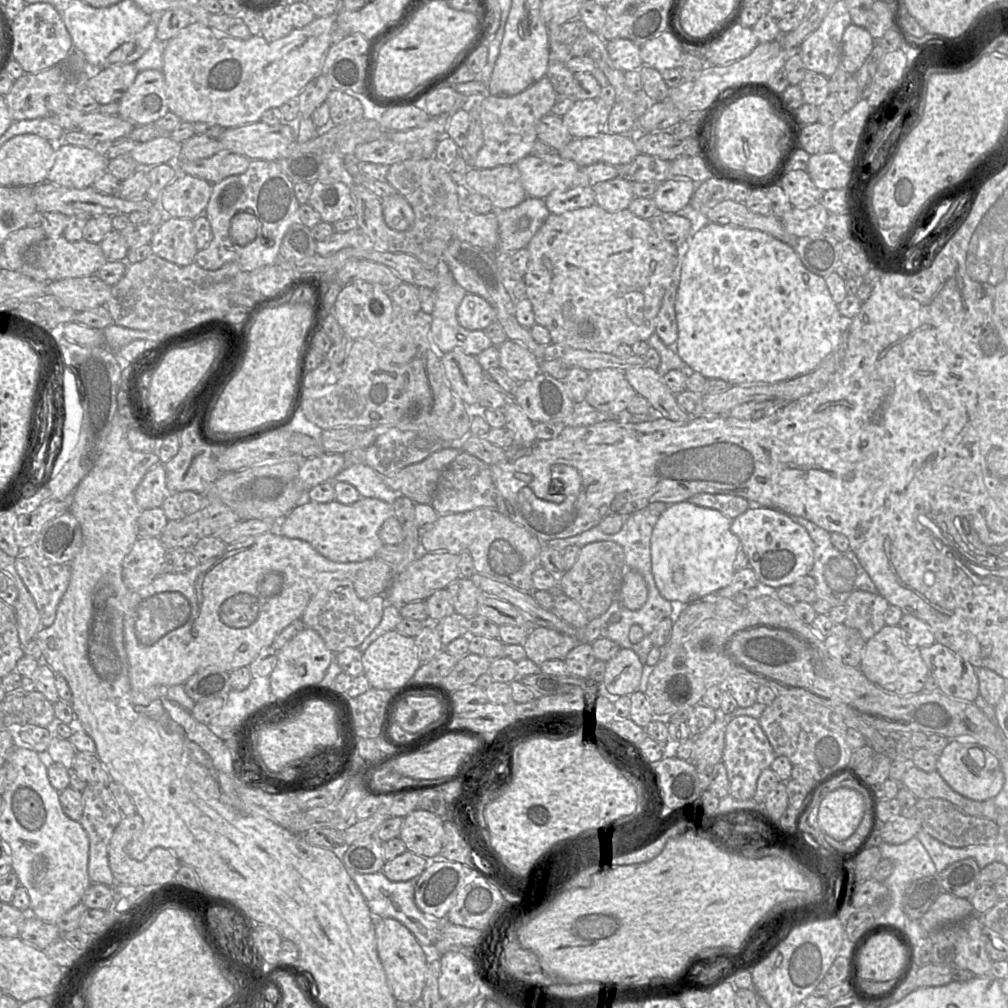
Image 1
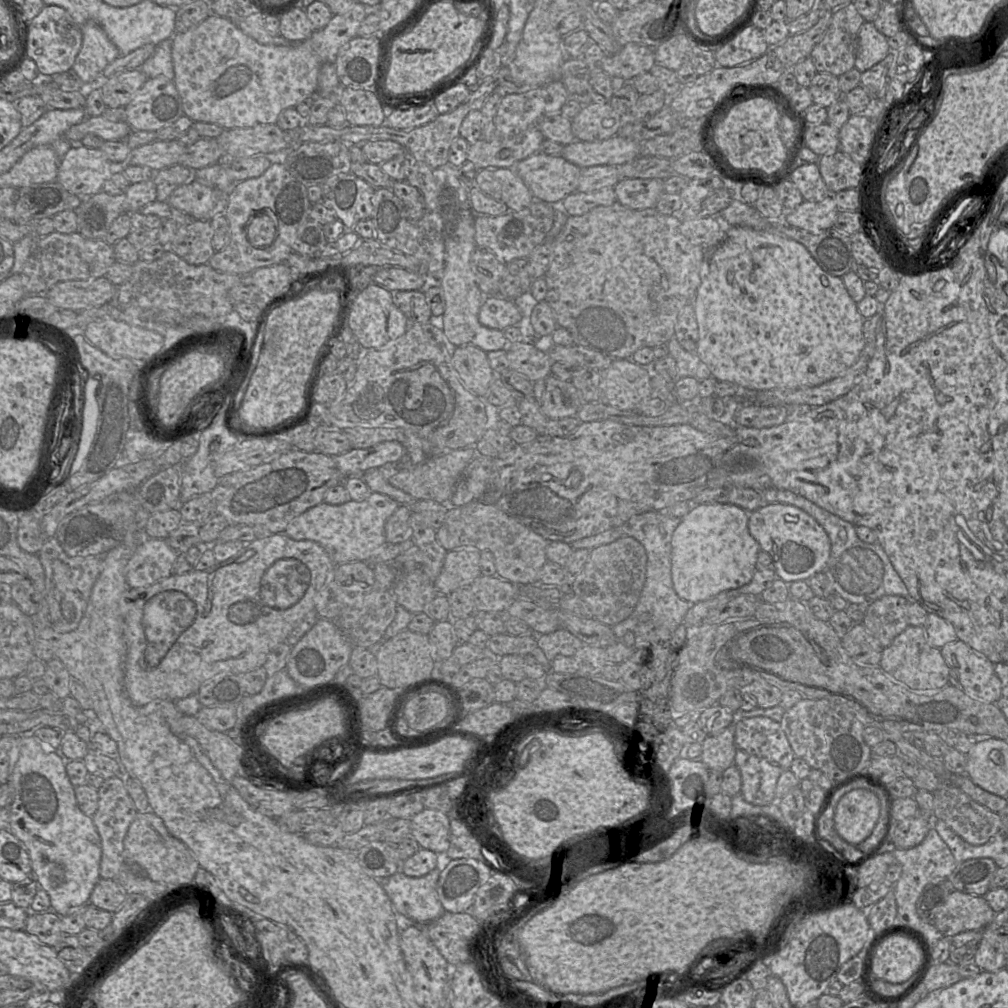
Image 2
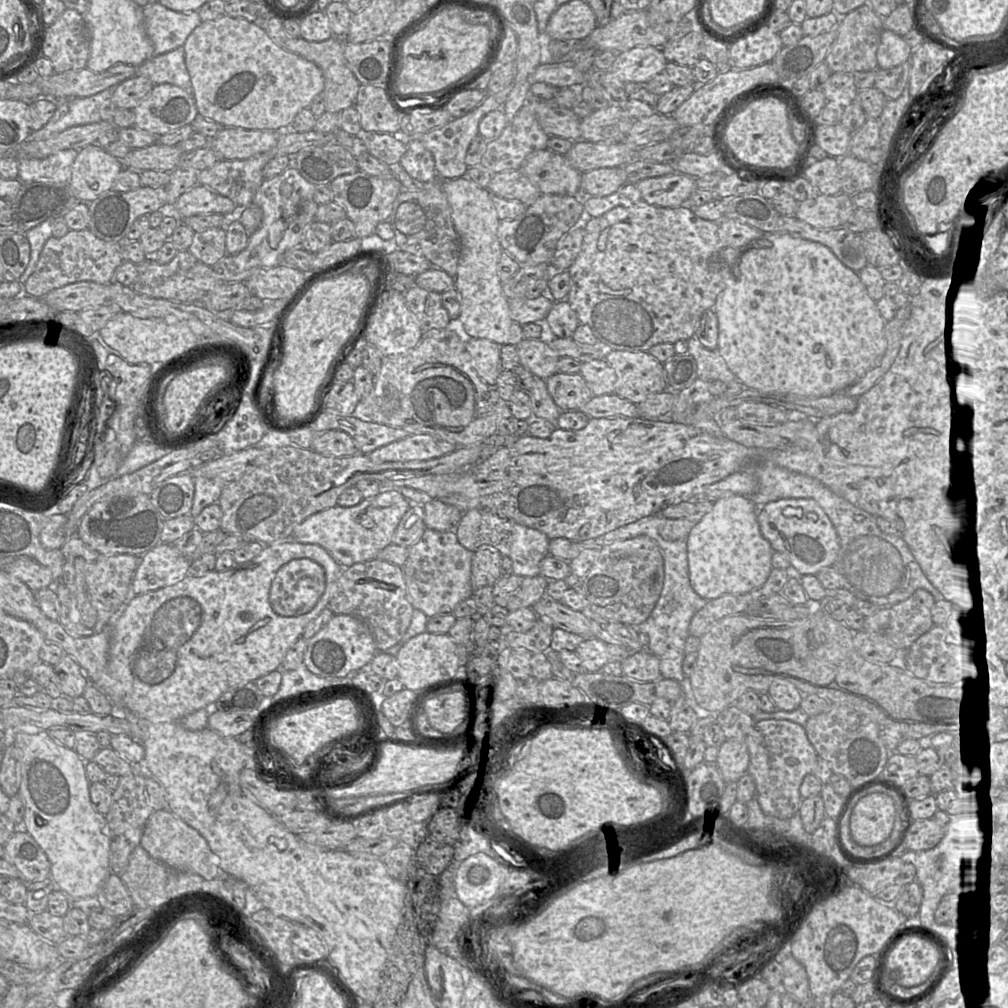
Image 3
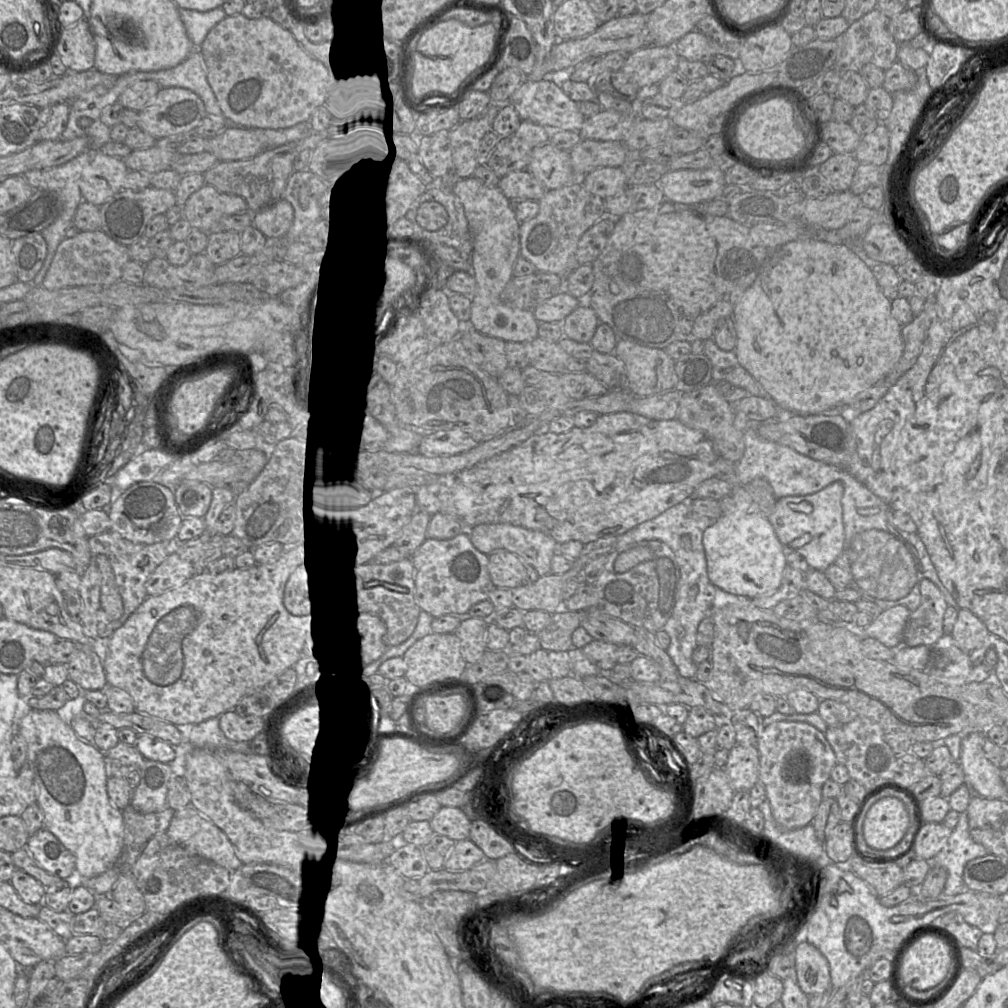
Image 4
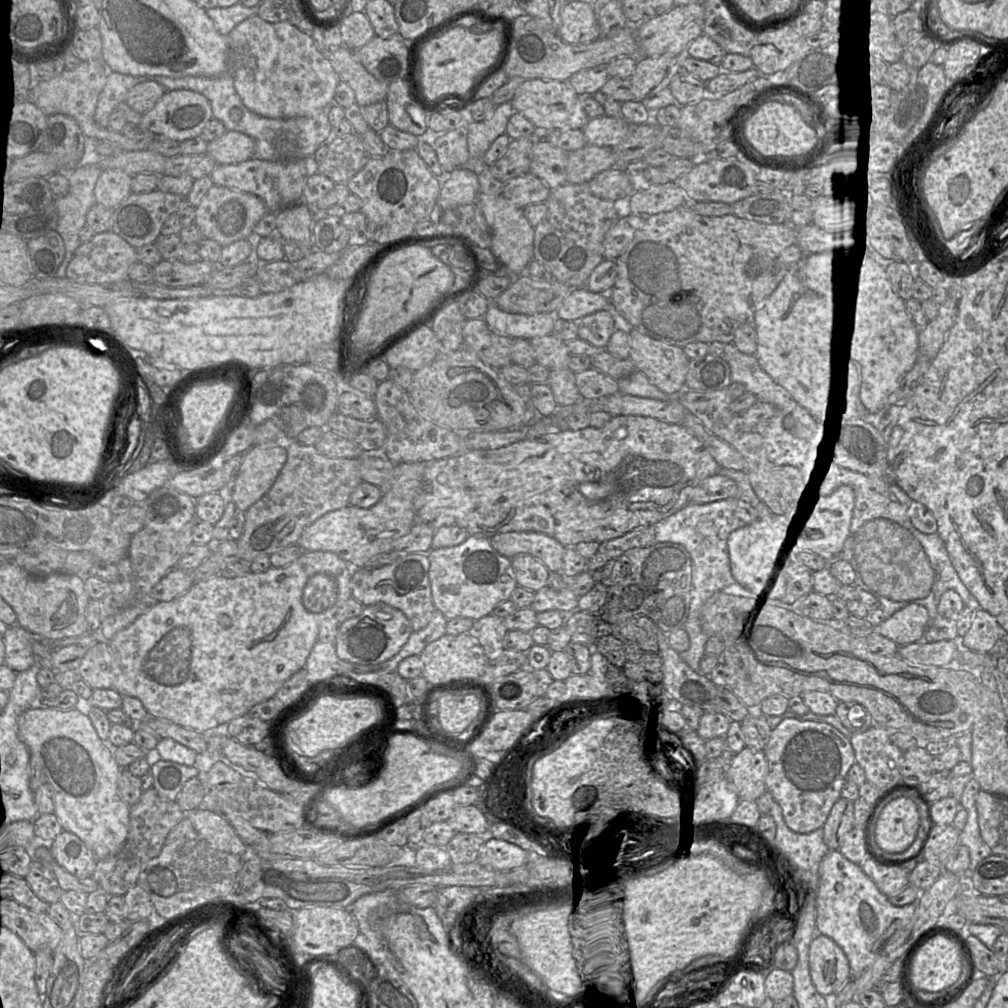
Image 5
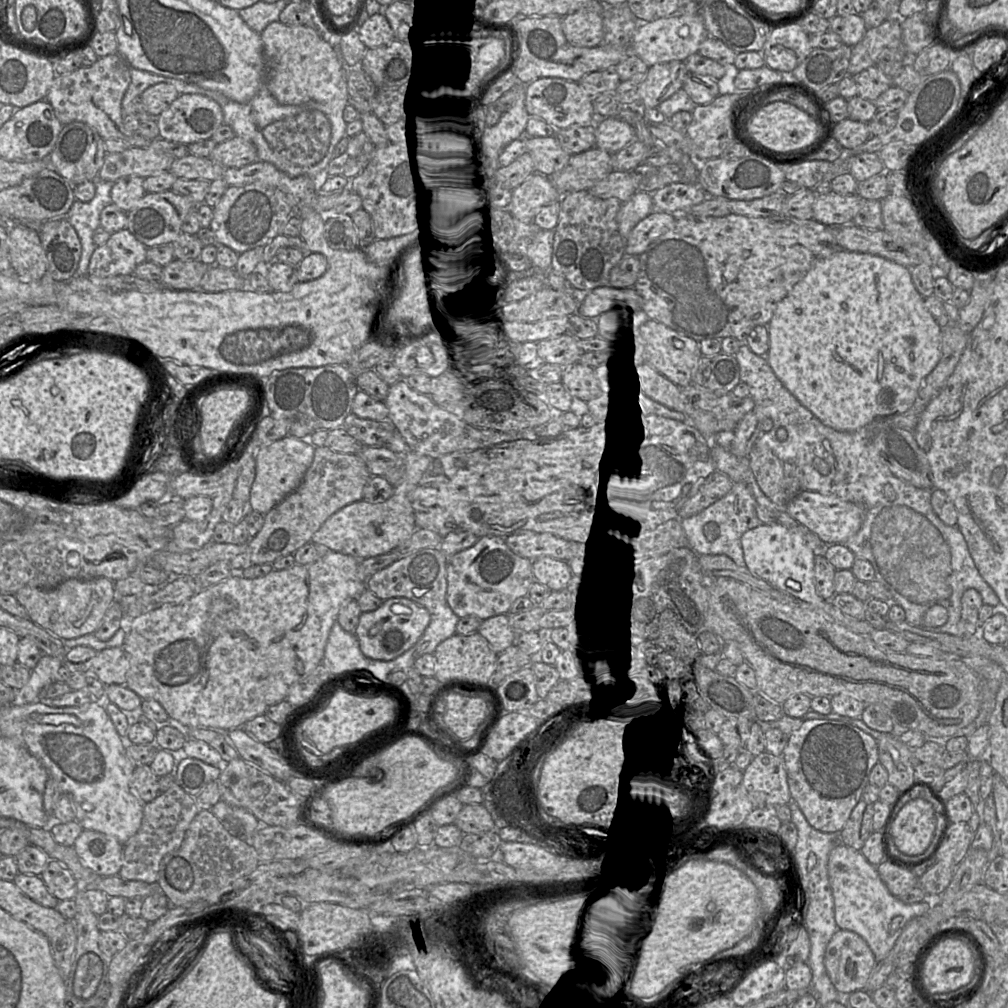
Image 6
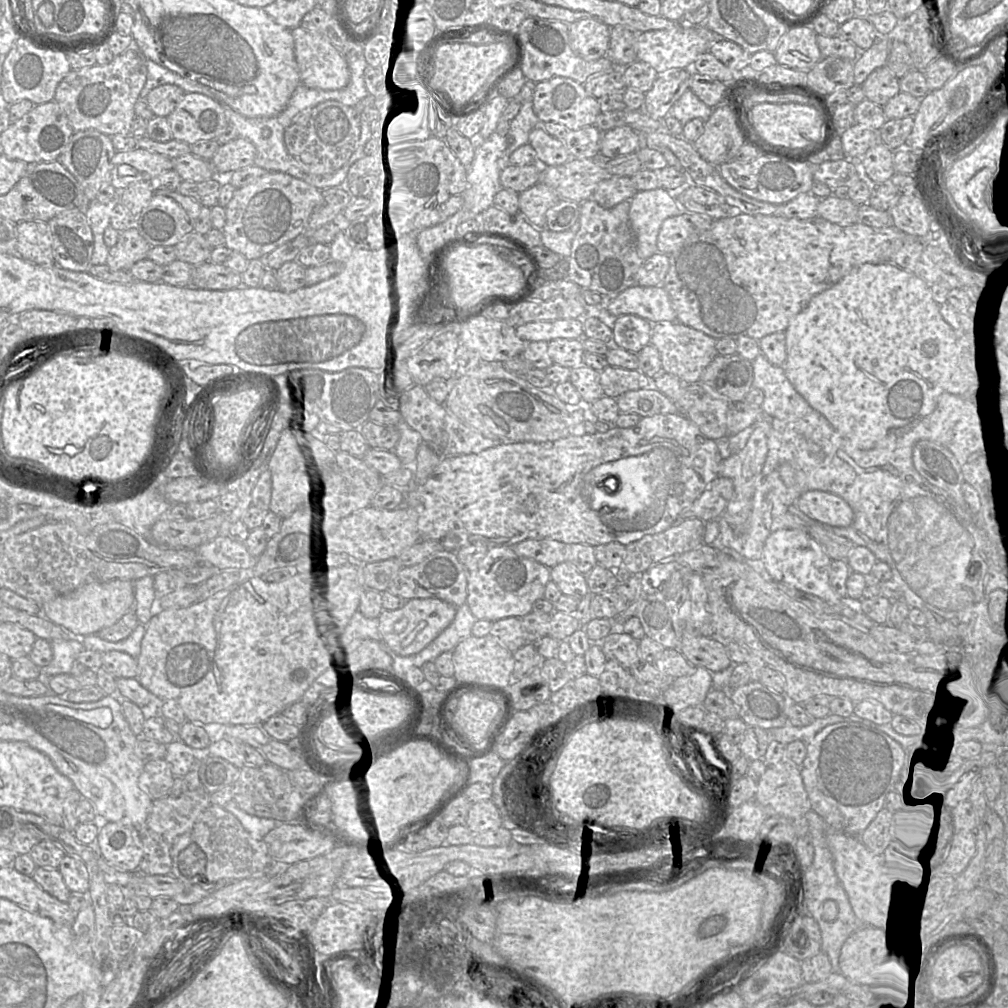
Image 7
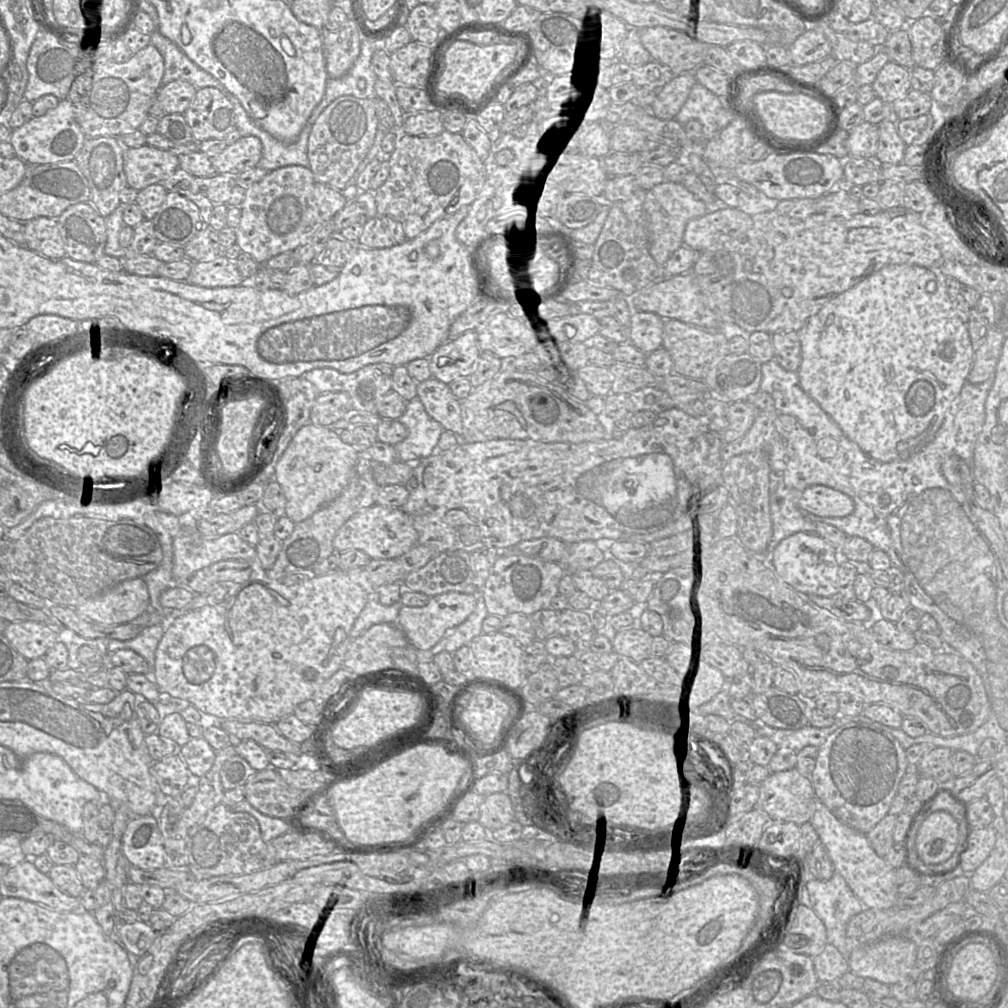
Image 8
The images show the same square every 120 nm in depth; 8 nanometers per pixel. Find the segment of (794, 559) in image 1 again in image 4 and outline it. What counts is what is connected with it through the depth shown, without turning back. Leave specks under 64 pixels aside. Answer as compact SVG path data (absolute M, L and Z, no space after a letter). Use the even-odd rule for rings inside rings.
M834 482L810 495L785 496L777 499L768 520L785 548L799 553L810 569L824 571L842 553L845 541L841 500L844 487Z

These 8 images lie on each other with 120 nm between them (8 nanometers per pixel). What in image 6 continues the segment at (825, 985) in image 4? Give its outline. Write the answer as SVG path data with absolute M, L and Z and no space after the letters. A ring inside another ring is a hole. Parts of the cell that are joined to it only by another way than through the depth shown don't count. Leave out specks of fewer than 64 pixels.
M838 929L825 949L826 971L841 994L864 989L875 963L876 959L867 942L850 930Z

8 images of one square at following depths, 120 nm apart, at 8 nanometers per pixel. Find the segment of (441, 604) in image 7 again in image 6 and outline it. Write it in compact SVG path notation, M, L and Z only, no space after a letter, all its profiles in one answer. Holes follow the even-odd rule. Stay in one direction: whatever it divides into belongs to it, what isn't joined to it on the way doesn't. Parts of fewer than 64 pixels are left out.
M408 598L384 600L374 611L364 612L354 634L362 653L375 660L393 660L405 653L421 638L431 620L428 610Z

